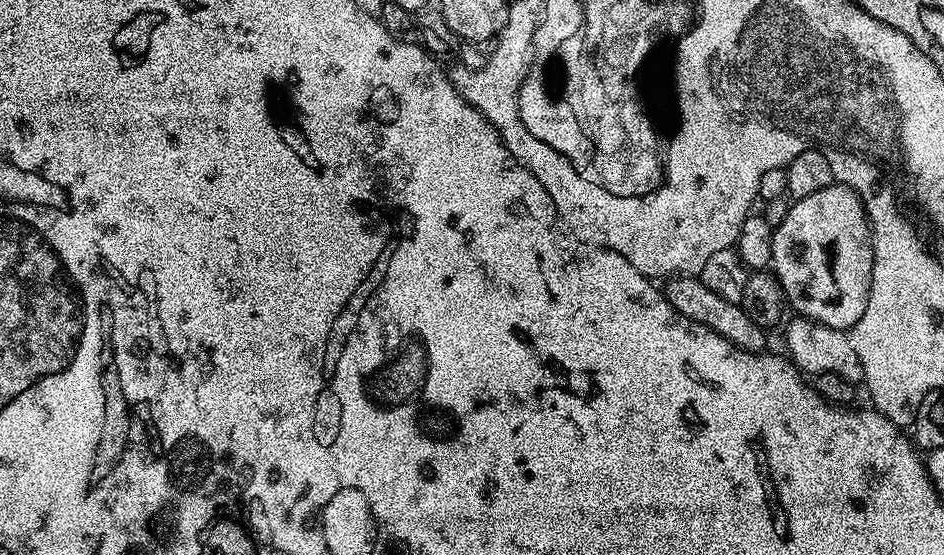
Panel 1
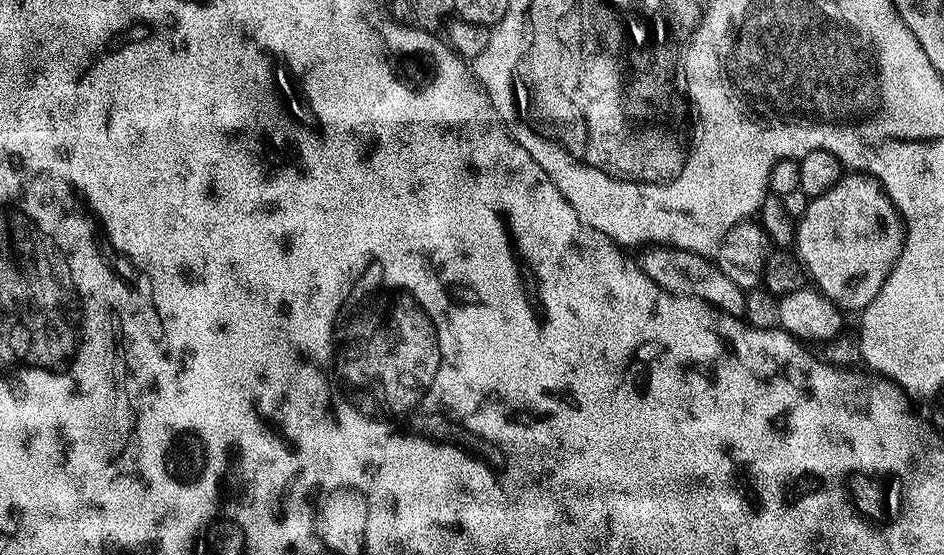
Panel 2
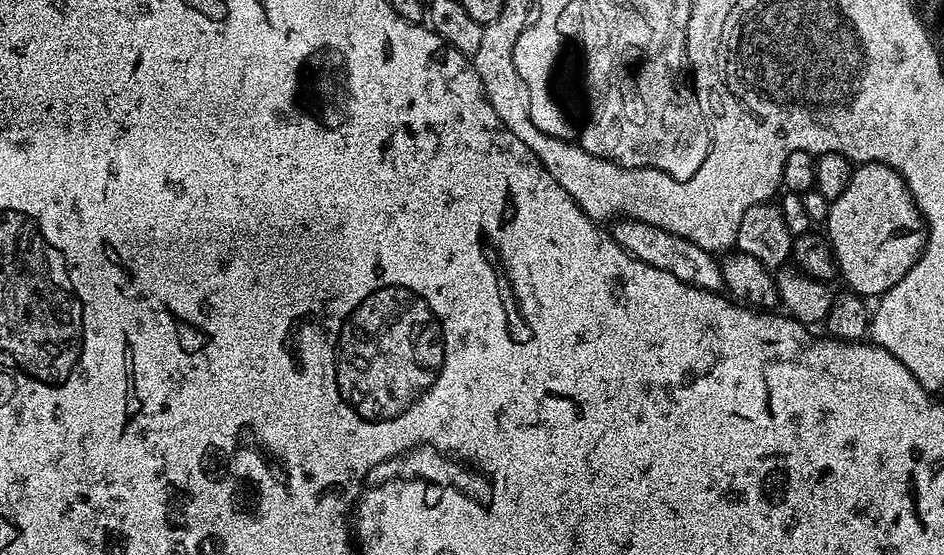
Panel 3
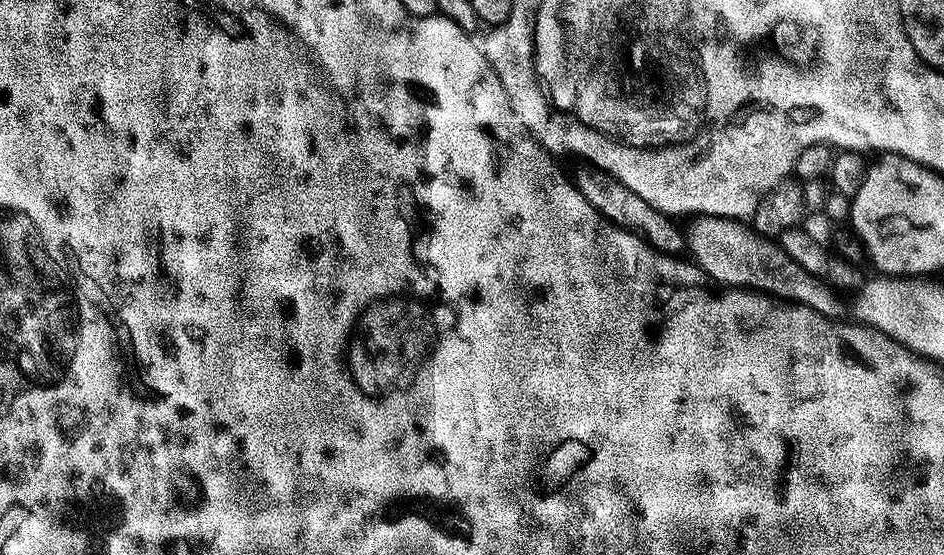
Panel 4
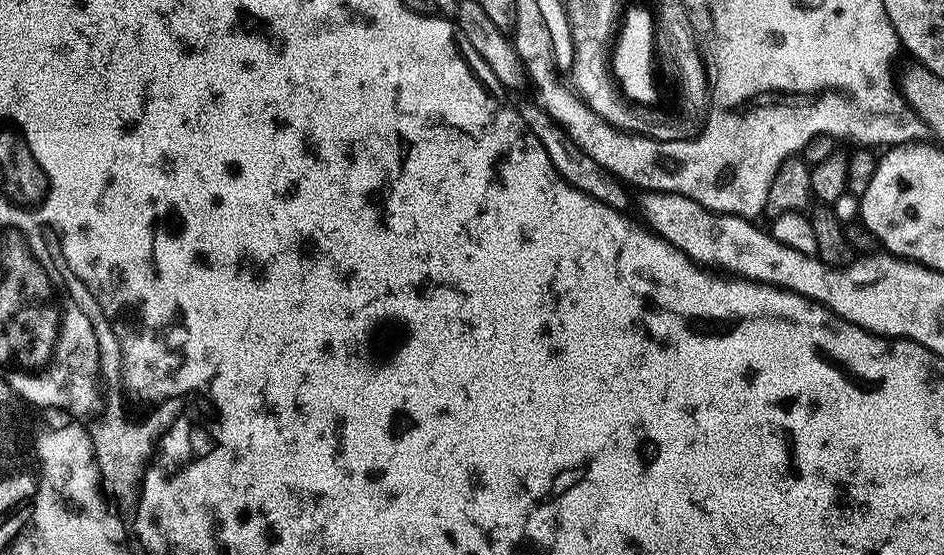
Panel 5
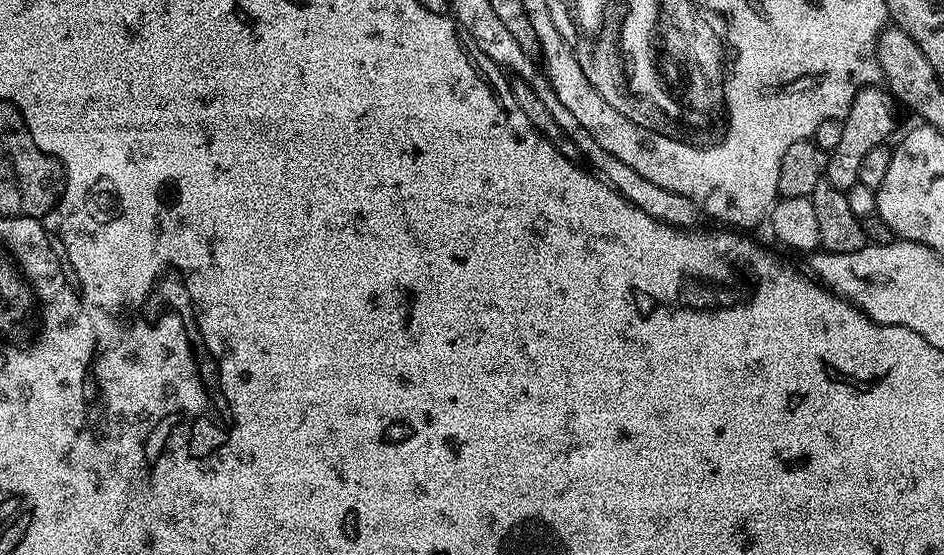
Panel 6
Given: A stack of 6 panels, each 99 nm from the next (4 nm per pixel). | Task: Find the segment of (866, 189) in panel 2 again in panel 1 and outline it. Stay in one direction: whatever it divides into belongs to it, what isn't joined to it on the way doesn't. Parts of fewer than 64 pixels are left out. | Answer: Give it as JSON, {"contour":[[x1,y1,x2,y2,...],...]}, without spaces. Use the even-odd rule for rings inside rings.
{"contour":[[833,182,828,188,820,189,817,193,810,194,801,200,793,199,788,204,788,212,772,229,772,261,770,271,775,276,777,282,781,286,783,299,786,301,787,307,793,308,797,317,805,320,813,320,822,326,830,326,841,330,851,330,858,322,858,318,862,318,862,310,868,301,868,291,870,290,870,282,872,281,872,238,870,235,870,225,868,217,864,214,864,204,860,201,854,190,844,187,842,184]]}

